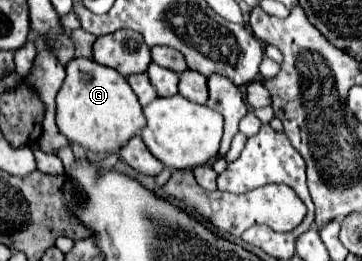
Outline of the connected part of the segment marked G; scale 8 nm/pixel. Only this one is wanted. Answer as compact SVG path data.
M72 59L66 65L66 79L56 97L56 125L72 143L94 153L110 153L112 149L120 149L134 133L146 127L146 119L138 97L118 71L98 65L92 59Z

